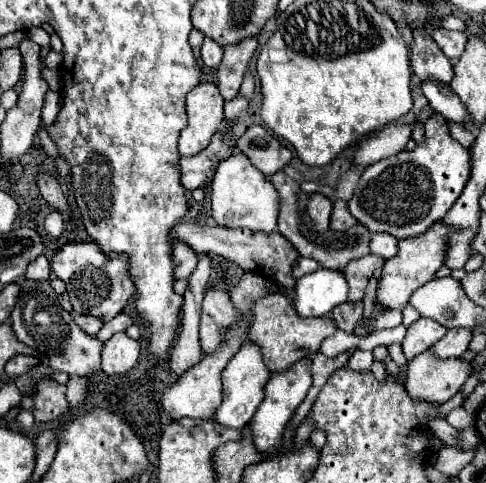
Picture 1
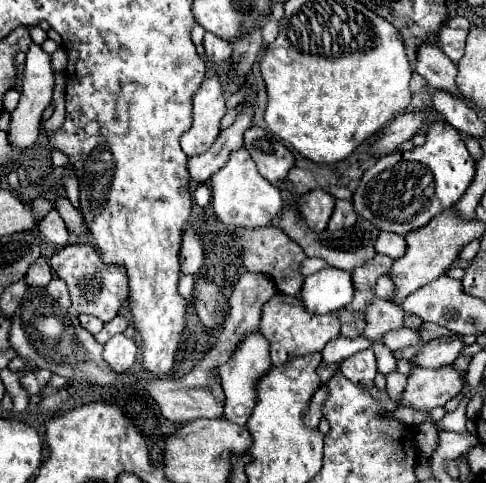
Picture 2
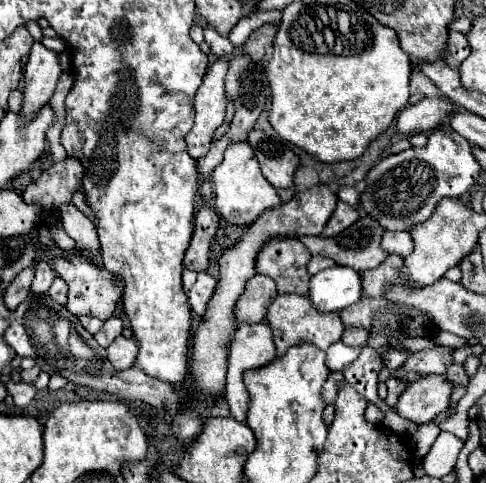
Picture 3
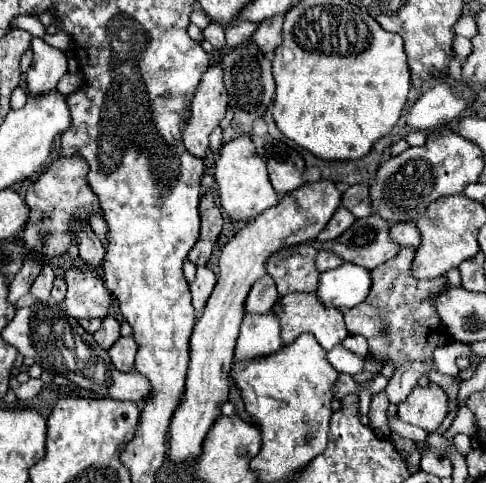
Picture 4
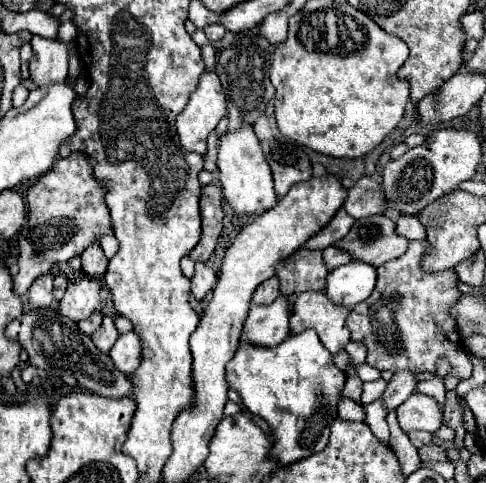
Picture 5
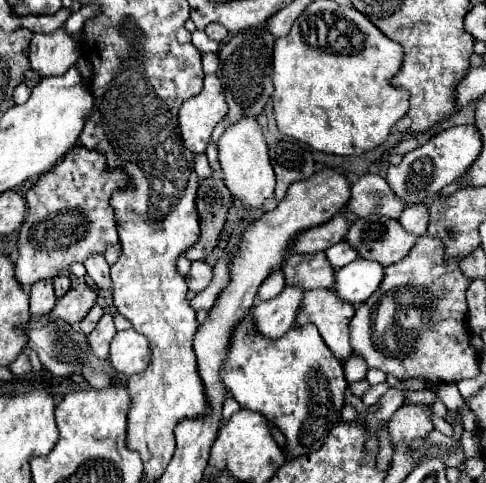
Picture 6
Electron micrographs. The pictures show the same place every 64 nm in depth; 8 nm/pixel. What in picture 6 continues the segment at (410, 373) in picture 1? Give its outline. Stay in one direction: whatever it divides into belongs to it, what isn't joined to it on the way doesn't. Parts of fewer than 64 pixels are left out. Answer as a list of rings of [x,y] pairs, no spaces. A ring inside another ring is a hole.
[[[404,404],[400,406],[392,420],[388,422],[388,438],[392,448],[396,448],[398,444],[404,446],[412,446],[414,440],[418,438],[426,438],[434,426],[430,422],[430,406],[424,404]]]

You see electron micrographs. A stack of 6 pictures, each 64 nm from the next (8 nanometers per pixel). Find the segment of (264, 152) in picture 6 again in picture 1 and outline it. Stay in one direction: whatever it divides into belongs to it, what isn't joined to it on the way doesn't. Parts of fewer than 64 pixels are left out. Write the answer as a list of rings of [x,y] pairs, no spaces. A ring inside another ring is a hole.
[[[242,152],[232,154],[218,166],[210,184],[210,200],[212,200],[212,218],[220,226],[266,230],[266,232],[276,230],[280,196],[276,188],[266,180],[266,176]]]

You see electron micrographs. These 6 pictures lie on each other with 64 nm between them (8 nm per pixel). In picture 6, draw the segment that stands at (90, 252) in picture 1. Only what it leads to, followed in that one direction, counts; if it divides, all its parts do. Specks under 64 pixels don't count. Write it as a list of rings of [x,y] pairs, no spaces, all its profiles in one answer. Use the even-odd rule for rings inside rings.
[[[86,284],[74,286],[66,292],[66,296],[58,298],[52,314],[56,318],[62,318],[68,324],[80,322],[88,314],[88,310],[96,304],[96,296],[98,296],[96,290]]]

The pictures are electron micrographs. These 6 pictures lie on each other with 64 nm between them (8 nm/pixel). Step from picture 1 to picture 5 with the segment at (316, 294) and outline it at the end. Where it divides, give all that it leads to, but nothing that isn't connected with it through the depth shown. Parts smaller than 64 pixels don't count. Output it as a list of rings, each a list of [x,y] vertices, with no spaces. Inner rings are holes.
[[[352,260],[340,268],[330,270],[326,280],[326,294],[332,302],[354,308],[372,294],[376,280],[378,272],[372,264]]]

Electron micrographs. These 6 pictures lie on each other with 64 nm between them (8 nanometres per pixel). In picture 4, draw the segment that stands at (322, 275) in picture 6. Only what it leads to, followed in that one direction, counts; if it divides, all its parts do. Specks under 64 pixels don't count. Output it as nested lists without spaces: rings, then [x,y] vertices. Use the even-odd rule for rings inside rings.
[[[300,244],[296,248],[286,248],[268,260],[268,274],[274,278],[280,296],[292,292],[316,292],[320,280],[316,256],[316,248]]]

